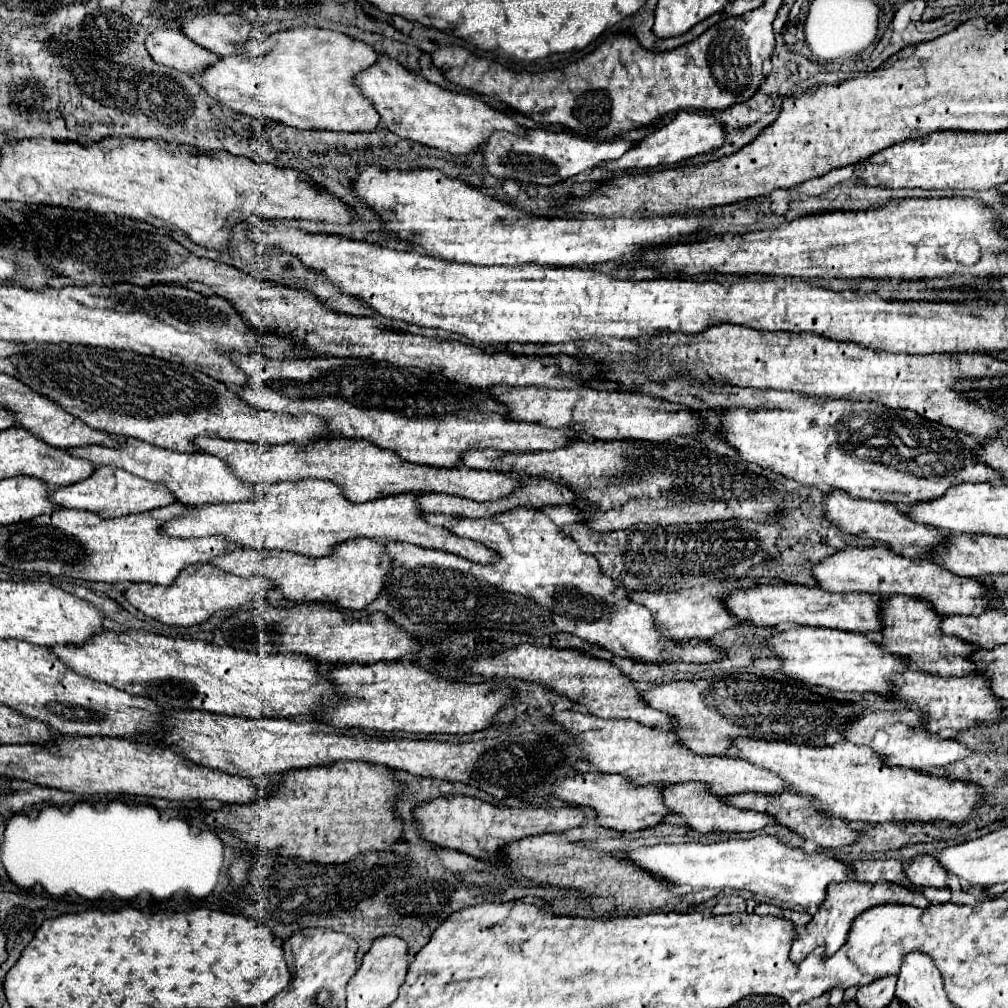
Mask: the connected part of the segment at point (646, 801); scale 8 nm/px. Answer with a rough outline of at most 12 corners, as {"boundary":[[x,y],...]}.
{"boundary":[[585,772],[553,796],[597,812],[597,826],[635,832],[669,814],[661,786]]}

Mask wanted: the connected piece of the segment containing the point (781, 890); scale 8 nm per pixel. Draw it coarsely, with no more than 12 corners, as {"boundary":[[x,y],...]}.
{"boundary":[[777,836],[621,852],[667,886],[825,900],[849,864]]}

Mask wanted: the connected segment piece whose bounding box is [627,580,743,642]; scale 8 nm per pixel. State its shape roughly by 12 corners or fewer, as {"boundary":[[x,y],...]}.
{"boundary":[[739,580],[629,592],[663,638],[707,640],[739,626],[723,598]]}

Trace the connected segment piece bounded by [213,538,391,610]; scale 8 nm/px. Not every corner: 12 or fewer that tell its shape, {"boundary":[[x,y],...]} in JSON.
{"boundary":[[359,538],[329,556],[237,548],[213,566],[291,602],[365,608],[391,570]]}

